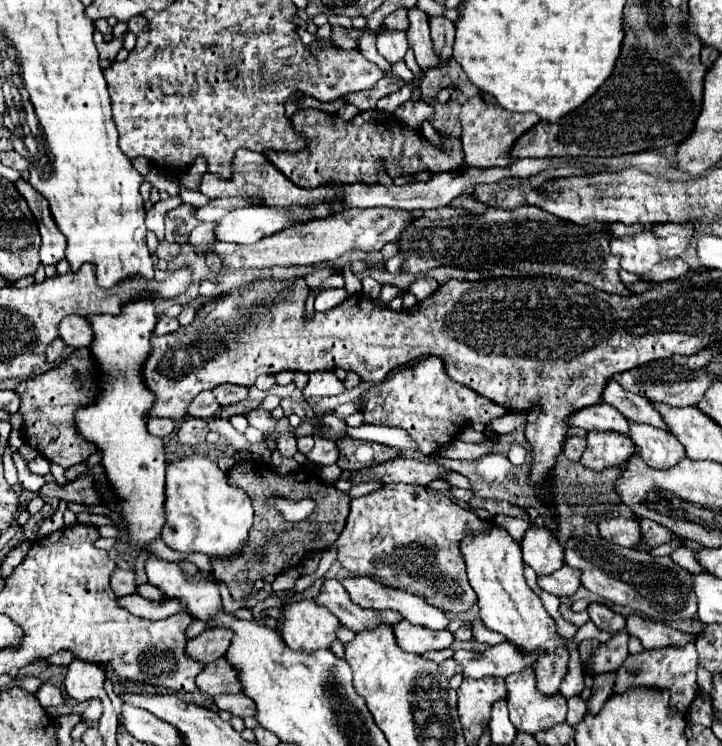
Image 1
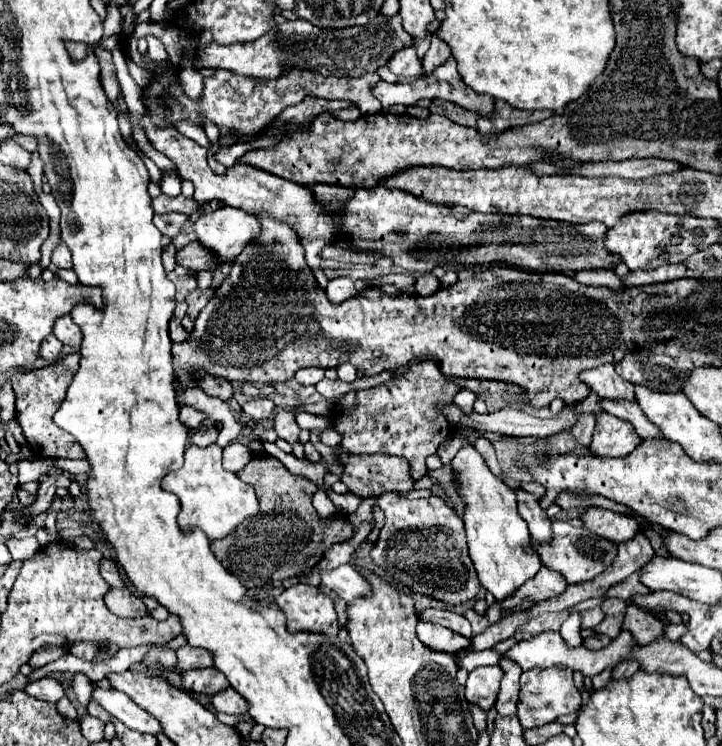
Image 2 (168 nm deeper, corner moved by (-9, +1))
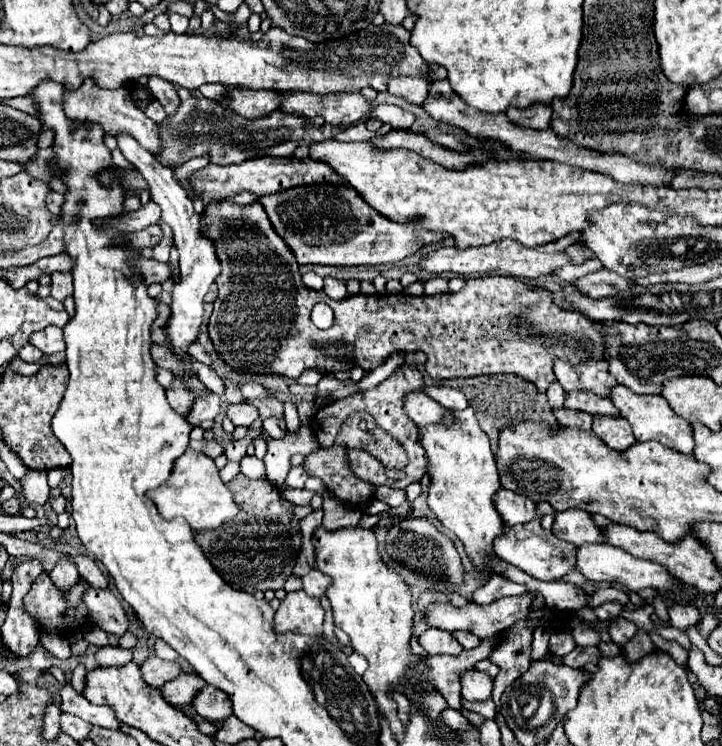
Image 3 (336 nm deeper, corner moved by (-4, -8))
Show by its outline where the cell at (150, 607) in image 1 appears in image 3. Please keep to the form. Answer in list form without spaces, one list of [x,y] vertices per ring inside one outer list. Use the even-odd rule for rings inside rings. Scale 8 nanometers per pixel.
[[[87,588],[83,594],[83,604],[87,606],[87,614],[93,626],[99,626],[103,632],[117,636],[123,636],[127,632],[129,620],[111,590]]]

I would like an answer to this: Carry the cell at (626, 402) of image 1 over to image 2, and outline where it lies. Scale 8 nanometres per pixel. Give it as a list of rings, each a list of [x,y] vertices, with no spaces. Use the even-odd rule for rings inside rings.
[[[600,365],[596,369],[588,369],[586,373],[582,373],[582,381],[586,381],[586,385],[592,387],[594,393],[598,393],[600,397],[604,399],[610,399],[610,401],[634,401],[634,385],[626,379],[622,379],[616,371],[614,371],[614,365]]]

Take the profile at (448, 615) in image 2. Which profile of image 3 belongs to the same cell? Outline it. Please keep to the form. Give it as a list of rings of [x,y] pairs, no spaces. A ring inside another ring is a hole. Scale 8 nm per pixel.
[[[457,632],[455,638],[459,640],[459,644],[461,644],[465,650],[471,650],[471,648],[475,648],[475,646],[481,644],[481,640],[479,640],[475,634],[469,634],[469,632]]]

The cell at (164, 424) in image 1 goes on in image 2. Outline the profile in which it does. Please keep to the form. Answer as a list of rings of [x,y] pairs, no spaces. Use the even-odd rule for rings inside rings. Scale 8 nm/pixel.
[[[184,405],[184,407],[180,409],[180,421],[182,421],[188,429],[196,429],[196,427],[200,427],[200,425],[206,421],[206,415],[200,413],[200,411],[196,411],[194,407]]]

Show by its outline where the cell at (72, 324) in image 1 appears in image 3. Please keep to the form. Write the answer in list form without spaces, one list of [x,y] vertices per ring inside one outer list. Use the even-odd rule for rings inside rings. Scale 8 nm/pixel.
[[[47,326],[45,330],[35,332],[29,338],[29,344],[37,346],[43,354],[55,354],[55,352],[63,352],[65,350],[65,342],[63,342],[63,330],[57,326]]]

